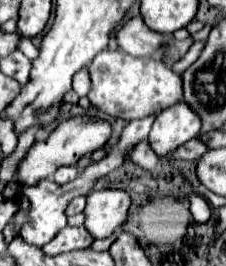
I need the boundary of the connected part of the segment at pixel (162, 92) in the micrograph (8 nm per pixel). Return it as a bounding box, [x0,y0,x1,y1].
[88,50,182,122]

